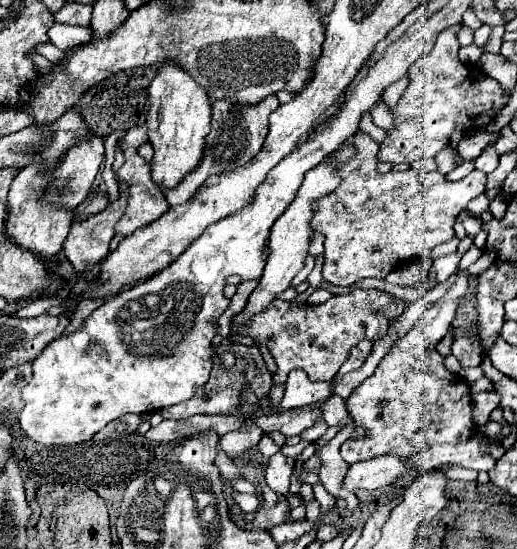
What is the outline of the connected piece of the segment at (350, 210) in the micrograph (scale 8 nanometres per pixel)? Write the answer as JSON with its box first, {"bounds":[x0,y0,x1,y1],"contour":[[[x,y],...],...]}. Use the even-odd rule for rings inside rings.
{"bounds":[315,132,487,284],"contour":[[[359,132],[355,140],[351,140],[357,146],[357,156],[343,164],[339,168],[339,174],[343,178],[341,186],[331,192],[329,196],[321,198],[319,204],[315,204],[315,216],[317,220],[317,232],[325,236],[325,264],[323,264],[323,278],[331,284],[353,284],[361,278],[373,276],[381,278],[381,268],[397,268],[397,260],[409,260],[409,258],[429,258],[431,250],[441,244],[455,238],[453,222],[461,210],[467,208],[469,200],[485,192],[487,174],[481,170],[473,170],[459,182],[443,182],[435,186],[421,184],[419,170],[409,168],[407,172],[387,172],[381,174],[377,170],[378,152],[380,145],[371,140],[369,134]]]}

